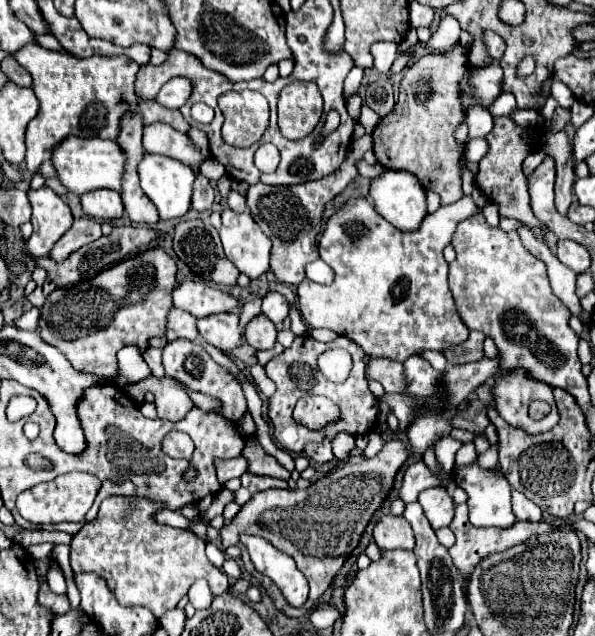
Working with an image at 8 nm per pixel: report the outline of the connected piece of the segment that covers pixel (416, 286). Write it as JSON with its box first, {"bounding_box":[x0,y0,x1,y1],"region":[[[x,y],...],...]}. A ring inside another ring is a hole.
{"bounding_box":[297,196,478,362],"region":[[[470,196],[460,198],[454,204],[440,206],[434,214],[428,214],[420,228],[414,232],[396,230],[390,222],[386,222],[370,204],[368,198],[350,198],[342,204],[342,208],[326,220],[326,228],[322,232],[318,252],[320,258],[332,266],[336,278],[330,286],[309,288],[306,284],[316,284],[312,280],[304,280],[297,287],[297,307],[302,318],[310,328],[330,328],[340,336],[346,336],[360,344],[364,352],[372,358],[384,356],[398,362],[404,362],[408,356],[420,350],[444,350],[448,346],[460,344],[468,338],[468,328],[462,324],[450,288],[448,288],[448,262],[442,256],[444,246],[450,244],[450,238],[464,218],[478,214],[476,204]]]}

